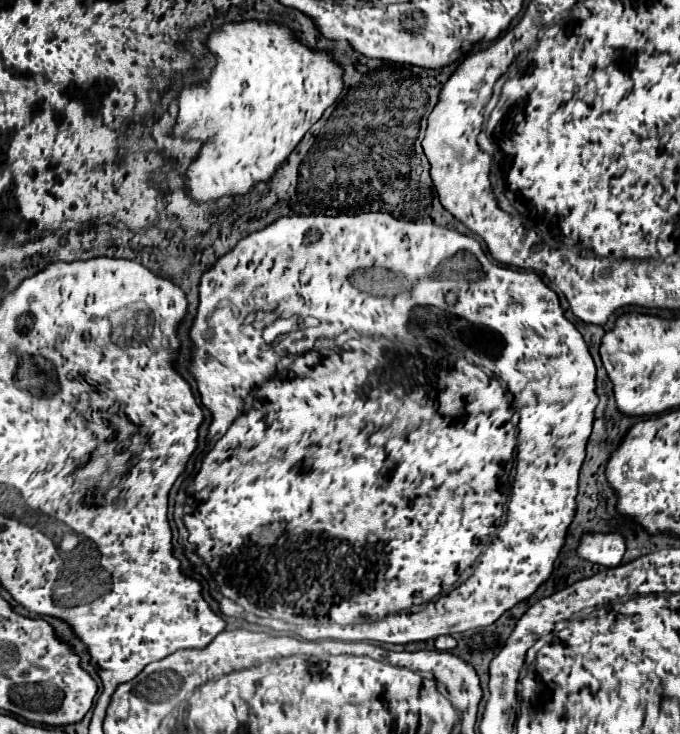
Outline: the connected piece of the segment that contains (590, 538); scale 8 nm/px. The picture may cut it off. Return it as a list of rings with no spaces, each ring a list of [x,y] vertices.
[[[586,532],[582,534],[576,552],[582,560],[610,568],[620,564],[626,552],[626,544],[620,532]]]

